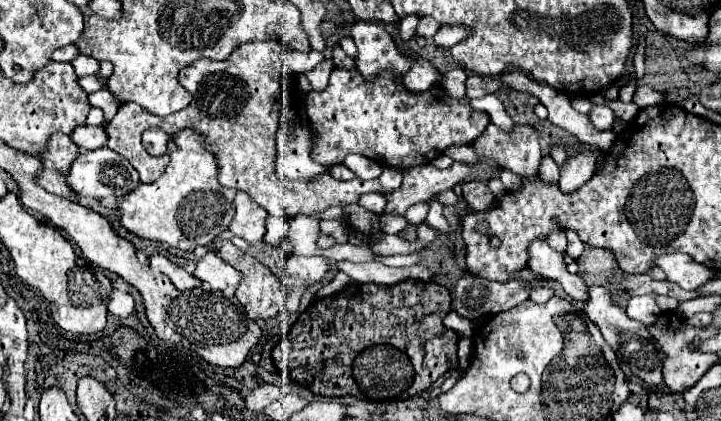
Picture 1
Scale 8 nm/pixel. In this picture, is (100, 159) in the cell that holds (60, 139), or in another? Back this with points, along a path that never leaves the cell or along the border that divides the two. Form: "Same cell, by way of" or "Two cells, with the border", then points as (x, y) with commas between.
Two cells, with the border (82, 153), (77, 158), (77, 160), (73, 162), (71, 171), (68, 175), (69, 186), (71, 186), (71, 188), (73, 188), (73, 190), (82, 199)

